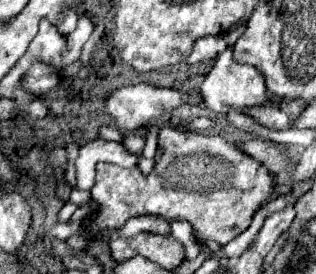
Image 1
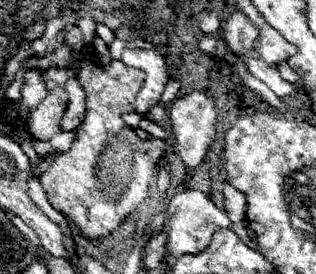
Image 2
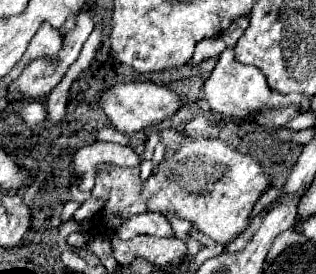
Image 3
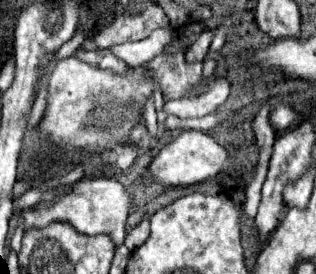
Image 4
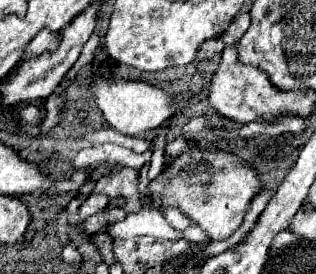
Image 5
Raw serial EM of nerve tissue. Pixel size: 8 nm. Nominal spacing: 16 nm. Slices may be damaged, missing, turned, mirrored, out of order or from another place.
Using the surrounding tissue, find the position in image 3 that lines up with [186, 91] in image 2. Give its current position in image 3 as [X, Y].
[107, 119]

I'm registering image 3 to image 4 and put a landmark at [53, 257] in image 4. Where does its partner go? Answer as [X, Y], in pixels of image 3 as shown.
[297, 59]

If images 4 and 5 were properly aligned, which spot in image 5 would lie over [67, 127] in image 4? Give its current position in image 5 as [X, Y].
[239, 175]

